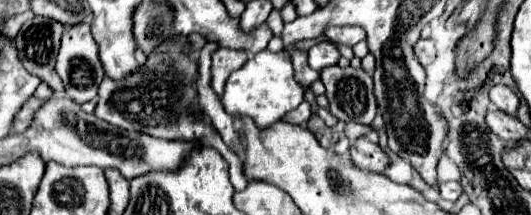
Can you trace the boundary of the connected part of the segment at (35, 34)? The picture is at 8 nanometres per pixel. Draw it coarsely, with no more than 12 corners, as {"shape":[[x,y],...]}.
{"shape":[[45,17],[17,33],[23,67],[55,93],[55,59],[65,25]]}

